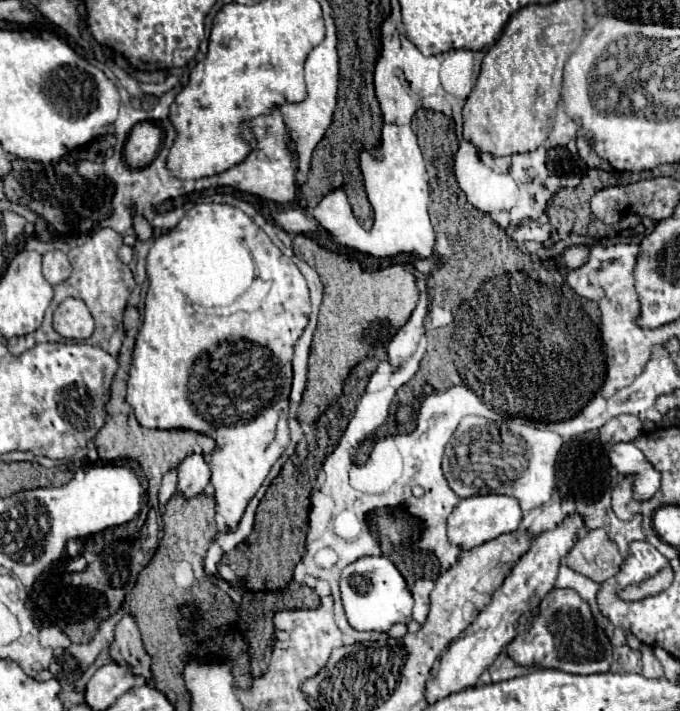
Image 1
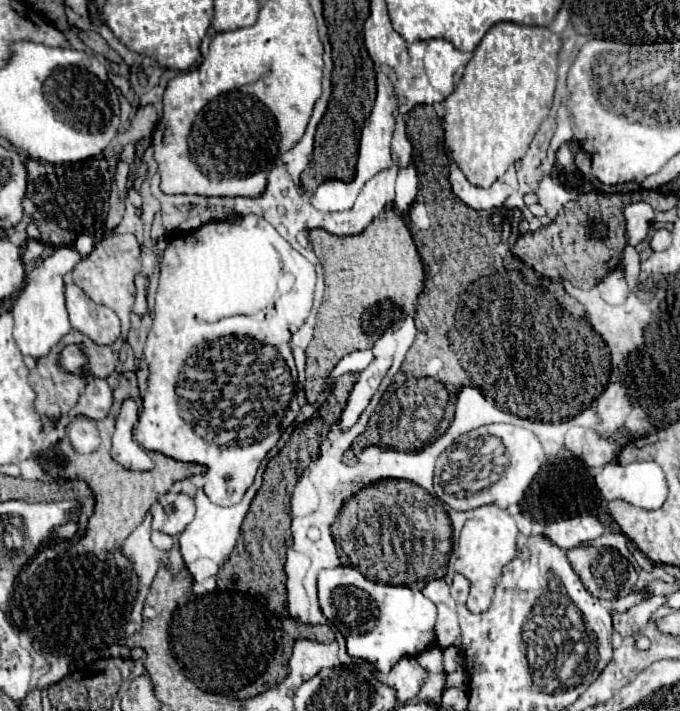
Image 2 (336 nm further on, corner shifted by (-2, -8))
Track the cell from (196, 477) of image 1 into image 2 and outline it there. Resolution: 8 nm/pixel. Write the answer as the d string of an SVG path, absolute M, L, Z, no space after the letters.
M165 493L151 509L153 521L151 527L155 531L167 535L179 535L195 517L195 505L191 503L189 495L183 493Z

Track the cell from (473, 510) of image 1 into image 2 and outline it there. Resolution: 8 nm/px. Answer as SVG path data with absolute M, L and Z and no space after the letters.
M483 505L483 507L477 507L475 511L471 511L471 517L467 519L467 523L461 529L459 545L455 551L455 557L457 557L455 571L461 573L463 577L467 577L471 583L471 591L469 591L469 599L467 599L467 609L471 613L485 613L489 609L495 587L501 579L501 571L517 553L515 539L517 539L517 525L507 511L503 511L495 505Z

